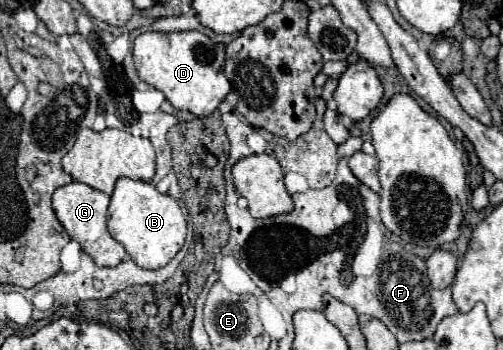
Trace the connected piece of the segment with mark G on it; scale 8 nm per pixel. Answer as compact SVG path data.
M70 182L52 194L52 208L56 212L58 222L64 226L68 236L72 240L76 240L88 256L92 256L92 260L98 266L118 266L126 256L124 246L120 242L116 242L106 228L108 202L110 202L110 198L104 192L100 192L88 184L82 184L82 182Z

